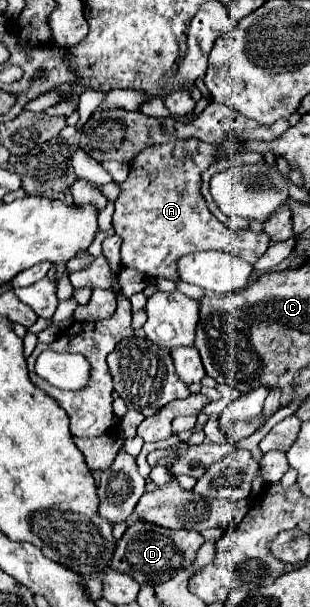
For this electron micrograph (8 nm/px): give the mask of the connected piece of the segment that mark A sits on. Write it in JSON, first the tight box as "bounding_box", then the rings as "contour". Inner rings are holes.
{"bounding_box":[113,137,269,281],"contour":[[[197,137],[175,139],[161,145],[147,145],[129,165],[129,177],[117,183],[121,189],[115,201],[113,229],[123,239],[121,265],[135,269],[147,279],[165,277],[181,281],[177,261],[195,251],[219,249],[255,263],[269,247],[265,231],[233,231],[219,221],[201,195],[201,173],[219,159],[219,145],[205,143]]]}

